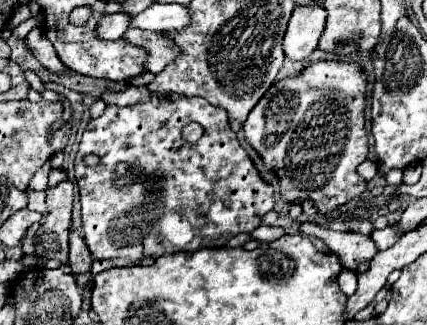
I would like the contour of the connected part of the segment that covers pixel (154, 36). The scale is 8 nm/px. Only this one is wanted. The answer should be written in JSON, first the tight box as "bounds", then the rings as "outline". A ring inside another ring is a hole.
{"bounds":[123,28,175,74],"outline":[[[131,28],[123,34],[125,42],[131,42],[133,46],[139,46],[147,52],[147,60],[143,62],[143,68],[151,74],[159,74],[169,62],[175,60],[175,44],[161,36],[159,32],[147,32],[139,28]]]}

